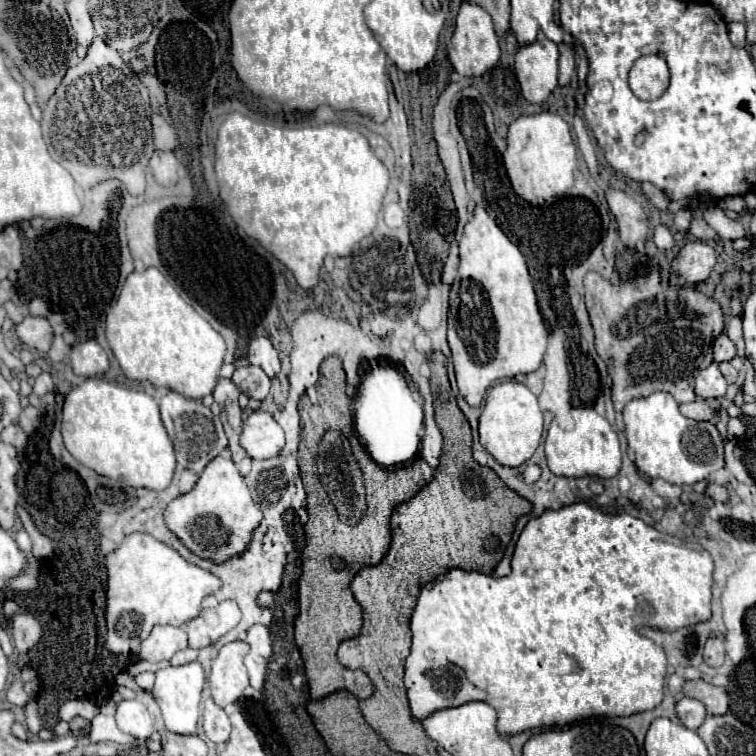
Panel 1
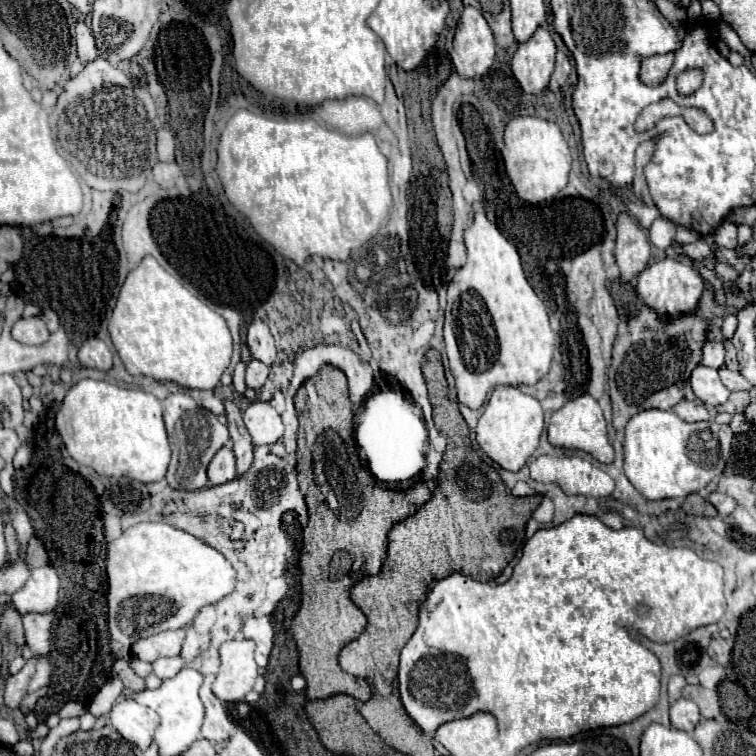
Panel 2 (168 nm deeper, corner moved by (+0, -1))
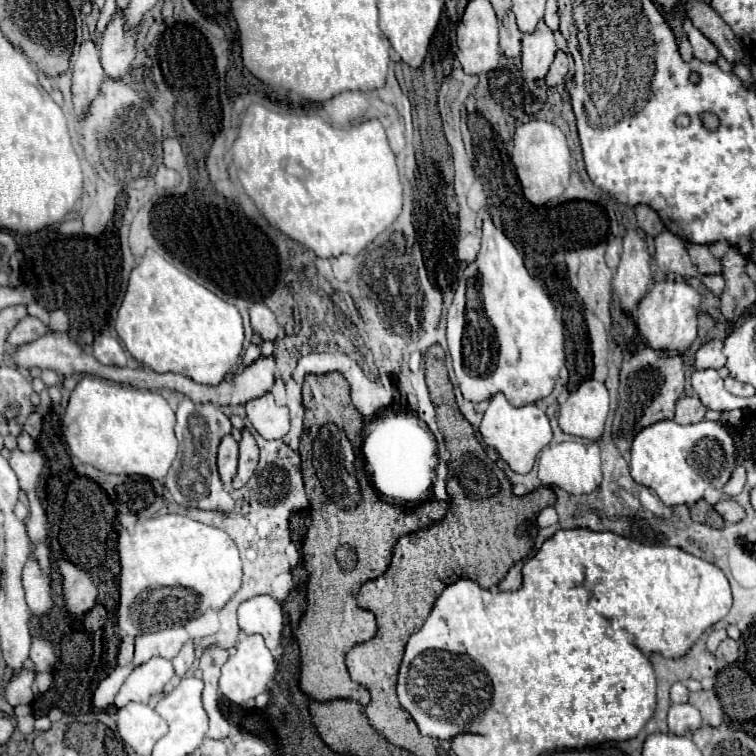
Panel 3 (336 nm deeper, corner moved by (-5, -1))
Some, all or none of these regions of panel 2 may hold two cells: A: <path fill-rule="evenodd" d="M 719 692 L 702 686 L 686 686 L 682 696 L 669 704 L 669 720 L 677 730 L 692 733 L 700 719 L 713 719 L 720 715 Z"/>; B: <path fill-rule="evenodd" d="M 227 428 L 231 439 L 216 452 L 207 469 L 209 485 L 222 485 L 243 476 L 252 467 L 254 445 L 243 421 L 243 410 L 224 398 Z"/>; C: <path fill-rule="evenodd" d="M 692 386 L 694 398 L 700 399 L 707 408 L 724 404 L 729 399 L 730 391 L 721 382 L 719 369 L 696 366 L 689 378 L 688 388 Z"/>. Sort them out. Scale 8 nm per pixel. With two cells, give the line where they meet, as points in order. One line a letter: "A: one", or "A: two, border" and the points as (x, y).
A: two, border (684, 698), (687, 697), (697, 706), (702, 717)
B: two, border (231, 439), (234, 458), (237, 476)
C: one

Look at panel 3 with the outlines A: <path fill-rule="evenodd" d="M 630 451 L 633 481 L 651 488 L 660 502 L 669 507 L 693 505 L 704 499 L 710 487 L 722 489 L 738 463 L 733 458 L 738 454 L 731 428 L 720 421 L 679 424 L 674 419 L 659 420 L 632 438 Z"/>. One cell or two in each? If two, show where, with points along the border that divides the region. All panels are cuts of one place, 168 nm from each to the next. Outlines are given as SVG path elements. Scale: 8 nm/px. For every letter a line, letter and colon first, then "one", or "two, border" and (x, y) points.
A: one

